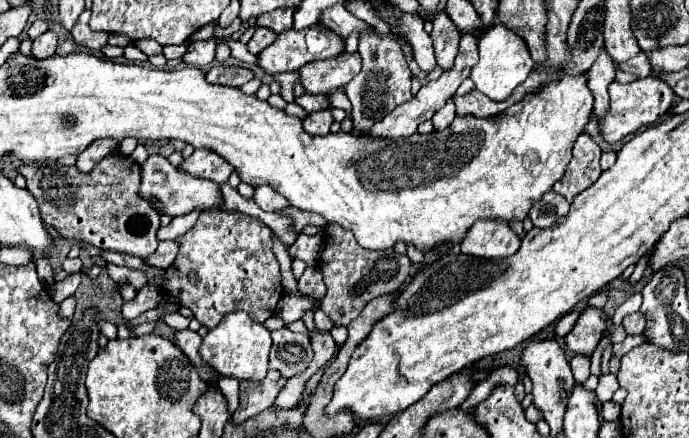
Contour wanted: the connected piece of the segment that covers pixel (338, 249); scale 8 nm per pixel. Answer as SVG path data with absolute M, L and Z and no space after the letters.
M327 223L325 249L317 267L323 273L323 281L327 287L327 293L321 301L321 309L331 317L335 325L347 327L371 299L397 291L407 281L411 261L407 255L399 255L393 249L367 251L355 243L351 231L339 227L337 223Z

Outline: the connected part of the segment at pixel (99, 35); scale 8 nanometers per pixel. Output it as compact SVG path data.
M83 11L75 23L75 27L71 29L71 35L75 39L77 45L89 47L89 49L101 49L107 43L107 33L103 31L91 31L89 29L89 17L91 11Z

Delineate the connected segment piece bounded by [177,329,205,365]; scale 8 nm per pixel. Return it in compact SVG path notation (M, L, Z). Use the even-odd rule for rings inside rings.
M183 329L183 331L177 331L177 345L179 349L191 359L191 363L195 365L205 365L203 361L199 361L199 345L201 345L201 337L195 333L195 331L189 331L189 329Z

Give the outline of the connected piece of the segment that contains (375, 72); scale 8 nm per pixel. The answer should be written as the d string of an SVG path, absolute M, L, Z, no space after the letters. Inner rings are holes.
M375 29L363 31L359 35L359 55L363 59L363 69L351 83L347 83L345 93L353 105L353 127L359 133L365 133L383 119L391 109L411 99L411 71L407 67L401 45L391 35L379 35Z

